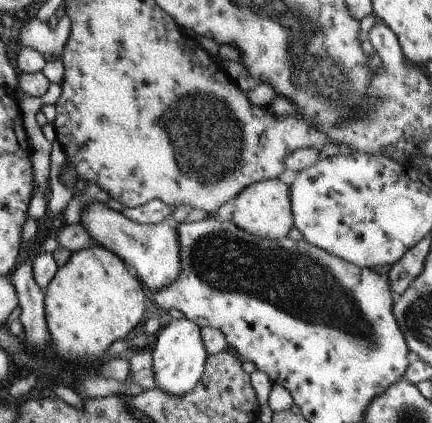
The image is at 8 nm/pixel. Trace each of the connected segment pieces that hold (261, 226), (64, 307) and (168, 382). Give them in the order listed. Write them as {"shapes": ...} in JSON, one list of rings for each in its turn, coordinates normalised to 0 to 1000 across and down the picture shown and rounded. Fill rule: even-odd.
{"shapes":[[[[646,421],[588,433],[549,466],[537,525],[549,539],[569,551],[583,551],[586,558],[634,570],[650,567],[667,556],[669,544],[683,530],[671,463],[676,454],[669,440]]],[[[229,577],[167,598],[155,624],[139,631],[120,669],[104,686],[104,761],[125,832],[176,870],[231,865],[250,849],[245,832],[271,804],[287,804],[324,766],[338,738],[338,690],[319,657],[310,657],[287,619]]],[[[431,752],[403,754],[384,768],[361,799],[352,823],[354,894],[375,929],[398,939],[426,939],[449,924],[468,896],[475,863],[481,858],[481,832],[463,771]]]]}

